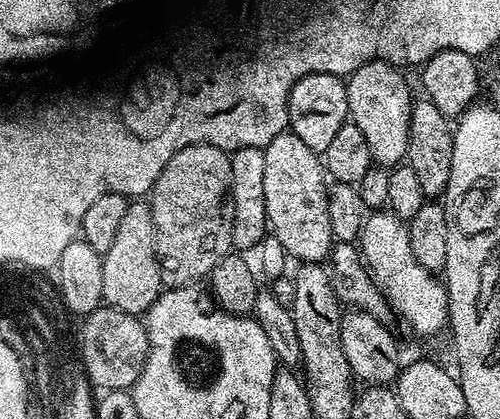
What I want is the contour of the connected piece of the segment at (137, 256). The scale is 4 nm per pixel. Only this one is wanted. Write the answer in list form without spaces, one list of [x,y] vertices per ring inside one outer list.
[[[130,201],[111,248],[103,256],[103,302],[128,314],[144,315],[161,295],[161,265],[157,259],[155,220],[151,220],[148,201]]]

